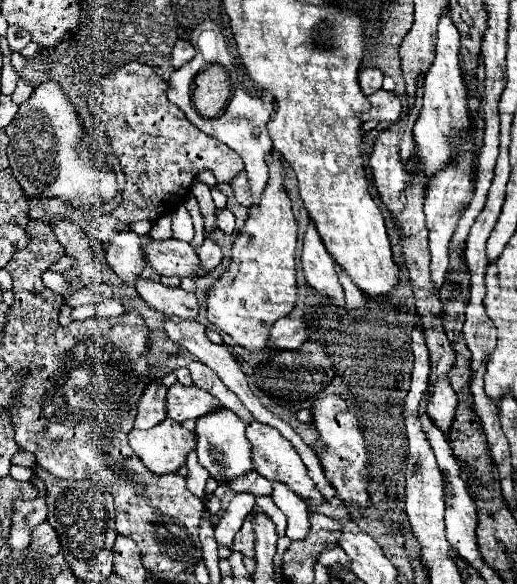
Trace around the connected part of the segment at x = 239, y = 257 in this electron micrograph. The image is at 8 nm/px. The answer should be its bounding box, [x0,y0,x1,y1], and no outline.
[206,155,296,351]

